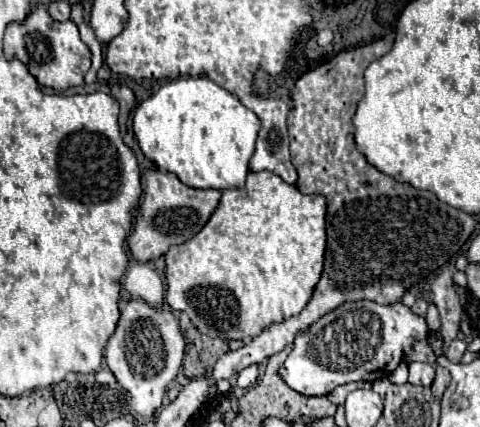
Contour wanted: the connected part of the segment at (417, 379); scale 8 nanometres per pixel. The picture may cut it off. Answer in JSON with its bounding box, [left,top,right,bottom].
[409,362,435,386]

